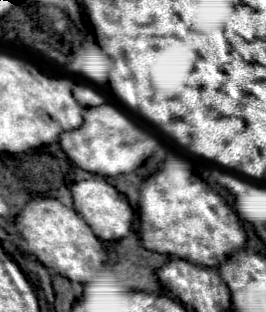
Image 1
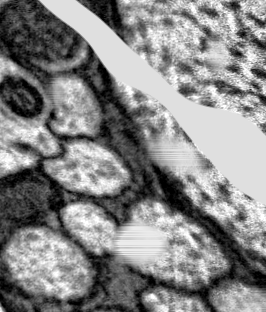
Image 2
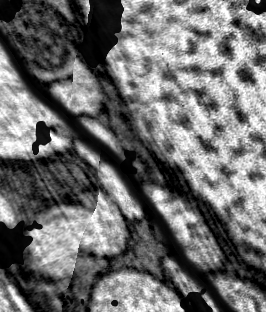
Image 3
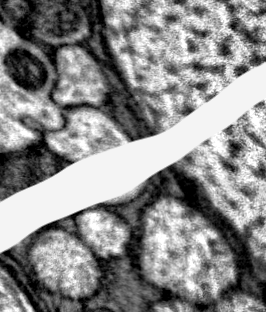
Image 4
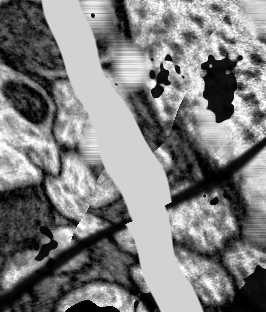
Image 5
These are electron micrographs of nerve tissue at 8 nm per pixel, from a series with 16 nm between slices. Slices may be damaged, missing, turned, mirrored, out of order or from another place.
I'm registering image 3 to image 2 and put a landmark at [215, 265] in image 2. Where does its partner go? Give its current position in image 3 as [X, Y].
[204, 259]

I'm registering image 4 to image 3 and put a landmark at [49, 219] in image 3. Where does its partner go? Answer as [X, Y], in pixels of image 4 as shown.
[45, 240]

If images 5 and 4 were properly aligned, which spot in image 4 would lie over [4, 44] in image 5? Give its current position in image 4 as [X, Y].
[17, 12]

